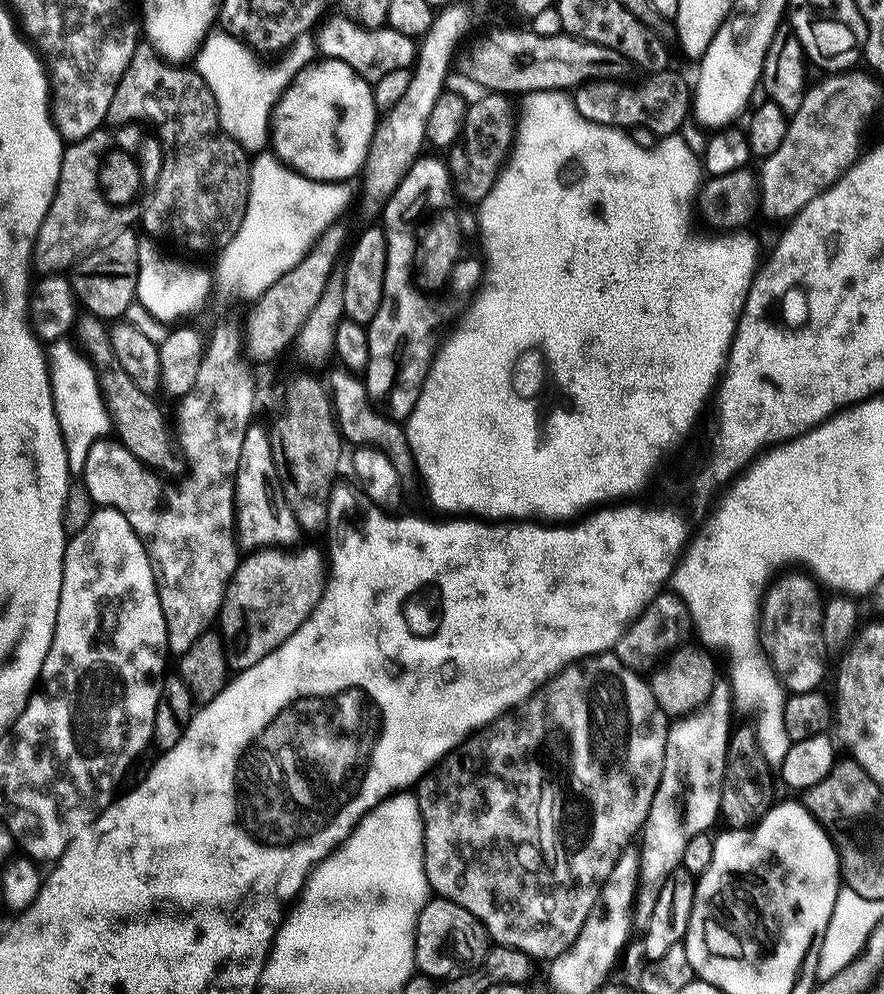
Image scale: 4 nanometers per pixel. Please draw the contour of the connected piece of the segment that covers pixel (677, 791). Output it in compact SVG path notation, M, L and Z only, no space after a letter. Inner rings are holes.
M718 686L710 695L707 703L701 705L696 712L673 719L668 725L662 778L658 782L658 790L654 794L650 814L638 836L639 844L641 843L640 873L636 876L636 896L634 895L630 913L633 925L648 925L650 914L654 914L654 906L658 903L658 894L662 894L662 886L666 886L666 878L670 878L670 874L674 874L676 869L682 865L682 853L686 850L686 842L690 842L694 834L708 832L711 824L720 816L720 791L724 785L724 769L728 766L730 729L733 727L732 716L734 717L734 705L731 687Z

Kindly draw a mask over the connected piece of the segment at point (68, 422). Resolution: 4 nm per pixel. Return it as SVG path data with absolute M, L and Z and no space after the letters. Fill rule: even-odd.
M71 339L51 341L46 348L48 381L52 384L52 401L60 432L68 455L68 471L83 473L86 454L98 439L109 435L110 421L100 394L100 383L96 381L96 370L91 360L80 351Z

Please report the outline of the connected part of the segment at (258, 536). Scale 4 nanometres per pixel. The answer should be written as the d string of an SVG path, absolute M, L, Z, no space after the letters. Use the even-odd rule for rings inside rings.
M251 427L244 435L240 451L240 465L236 467L236 538L239 547L244 550L272 550L277 546L290 546L302 533L286 498L282 494L280 479L276 477L276 457L273 441Z

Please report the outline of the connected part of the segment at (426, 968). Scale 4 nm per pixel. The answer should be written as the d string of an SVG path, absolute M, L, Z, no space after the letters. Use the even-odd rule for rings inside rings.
M434 898L424 908L416 927L416 966L425 976L455 978L465 970L483 965L490 951L490 937L484 924L453 900Z

